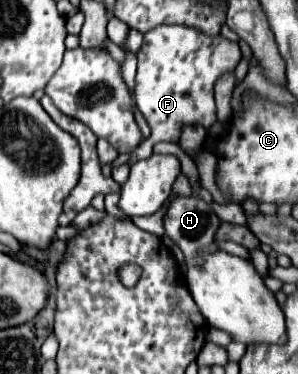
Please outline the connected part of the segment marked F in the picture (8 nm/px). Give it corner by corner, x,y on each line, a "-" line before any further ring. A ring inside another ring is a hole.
169,24
157,26
143,36
143,44
137,50
137,76
135,76
135,102
145,122
151,128
151,135
144,139
130,154
131,166
153,153
158,142
179,142
181,128
187,124
201,124
211,128
217,121
215,82
235,70
241,60
237,42
223,36
209,38
195,28

